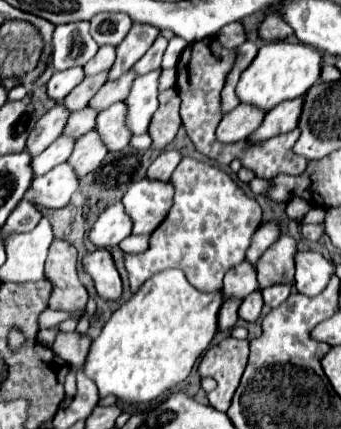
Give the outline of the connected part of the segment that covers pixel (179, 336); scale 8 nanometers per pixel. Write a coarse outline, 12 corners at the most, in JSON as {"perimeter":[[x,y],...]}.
{"perimeter":[[167,269],[93,339],[83,373],[123,405],[181,383],[221,291]]}

